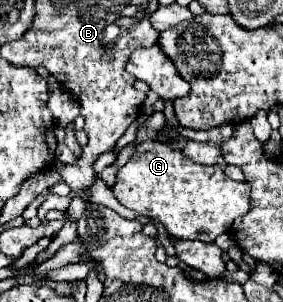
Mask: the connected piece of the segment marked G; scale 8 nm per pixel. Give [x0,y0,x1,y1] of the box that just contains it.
[112,140,250,242]

